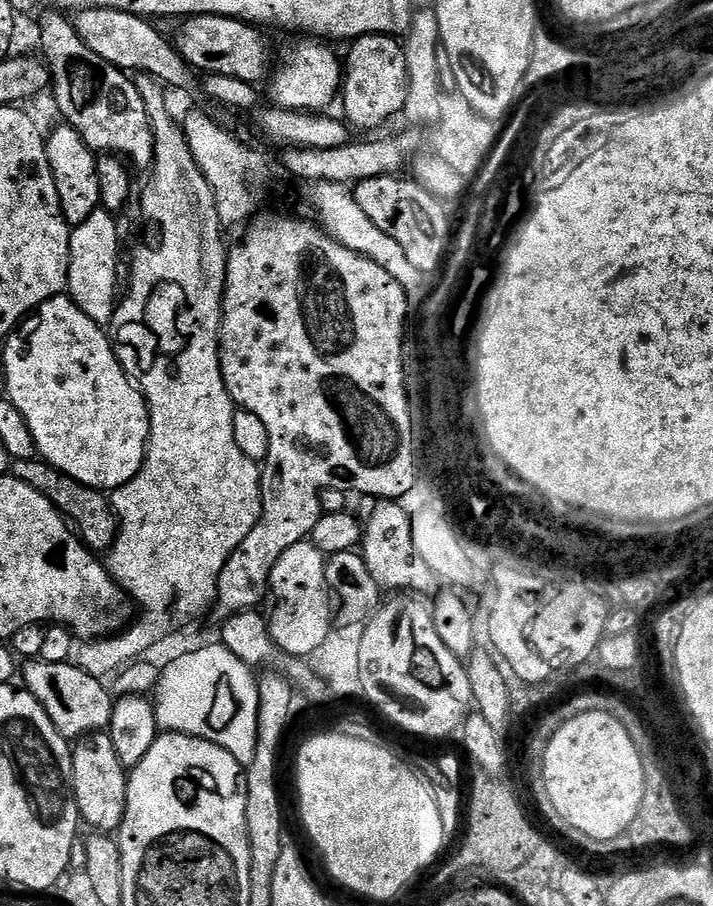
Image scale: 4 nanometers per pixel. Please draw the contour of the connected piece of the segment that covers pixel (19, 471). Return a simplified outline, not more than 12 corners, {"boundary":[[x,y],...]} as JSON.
{"boundary":[[42,458],[10,472],[42,493],[89,552],[116,540],[111,499]]}

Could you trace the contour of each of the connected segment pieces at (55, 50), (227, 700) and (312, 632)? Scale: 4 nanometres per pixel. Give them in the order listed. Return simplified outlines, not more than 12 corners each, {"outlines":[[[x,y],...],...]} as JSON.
{"outlines":[[[58,12],[39,55],[63,123],[93,152],[151,169],[136,80]],[[220,642],[161,671],[157,729],[258,742],[258,680]],[[311,542],[268,579],[269,634],[308,658],[334,630],[326,557]]]}

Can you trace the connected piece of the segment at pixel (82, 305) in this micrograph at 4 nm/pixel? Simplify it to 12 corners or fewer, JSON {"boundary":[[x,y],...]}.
{"boundary":[[117,217],[71,229],[67,295],[111,325],[120,264]]}

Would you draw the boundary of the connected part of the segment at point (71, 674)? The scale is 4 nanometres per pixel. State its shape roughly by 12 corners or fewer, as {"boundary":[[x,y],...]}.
{"boundary":[[72,662],[21,669],[55,729],[77,740],[107,729],[113,699]]}

